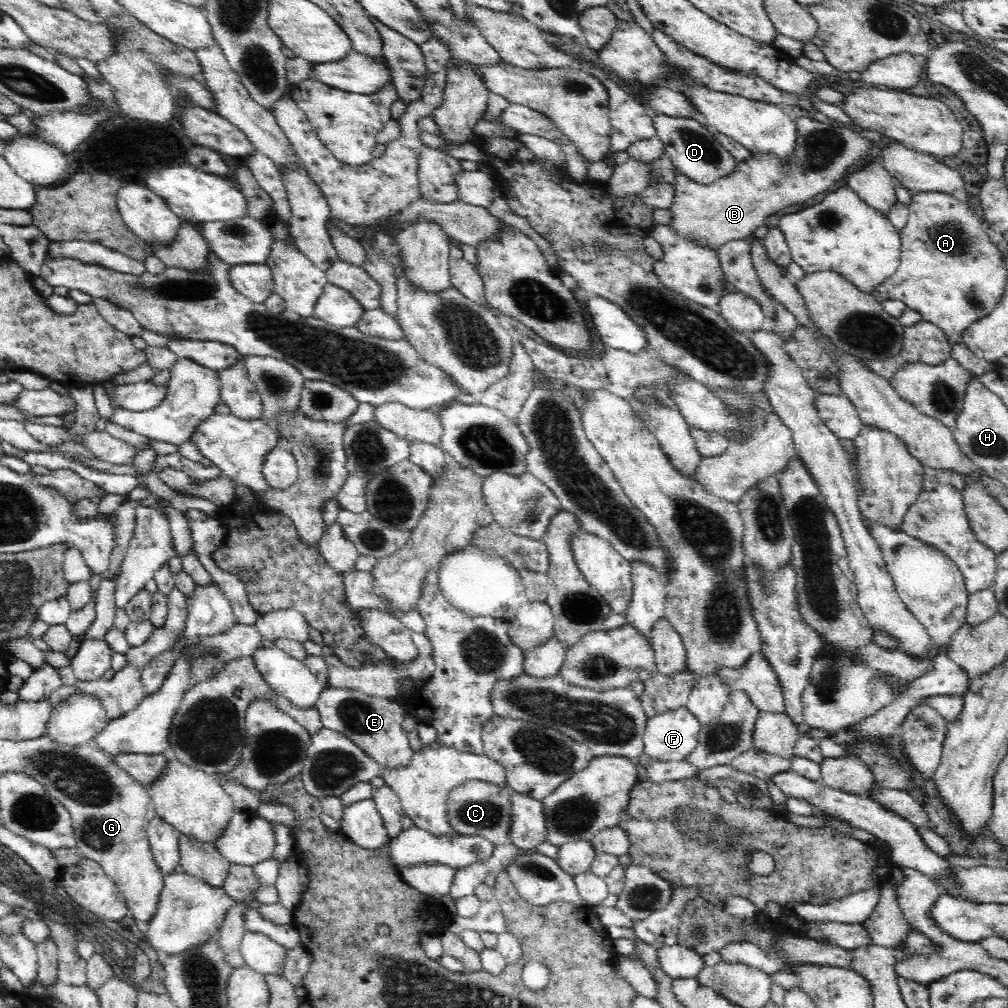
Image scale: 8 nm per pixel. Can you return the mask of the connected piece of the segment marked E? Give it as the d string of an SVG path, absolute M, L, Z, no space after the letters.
M328 687L322 691L315 707L322 715L324 728L339 732L356 743L378 766L382 768L408 768L412 762L414 750L407 740L402 722L408 714L394 698L368 696L362 692Z

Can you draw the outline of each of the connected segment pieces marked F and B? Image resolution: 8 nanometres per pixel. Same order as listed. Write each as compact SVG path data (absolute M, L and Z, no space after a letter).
M681 708L648 719L643 753L656 762L684 762L698 746L701 724Z
M793 116L796 127L795 145L792 152L785 158L780 159L774 151L756 151L742 162L737 162L734 171L723 176L710 184L700 184L694 179L688 178L681 173L676 166L675 169L675 191L676 198L669 207L672 211L672 222L670 227L678 229L678 233L700 241L703 245L712 248L721 247L730 240L740 240L753 234L753 230L761 225L770 213L782 211L786 206L800 204L813 198L815 195L823 195L838 180L847 176L847 168L854 166L858 160L864 158L867 153L868 143L865 138L858 136L852 130L841 124L831 122L826 124L810 117Z

